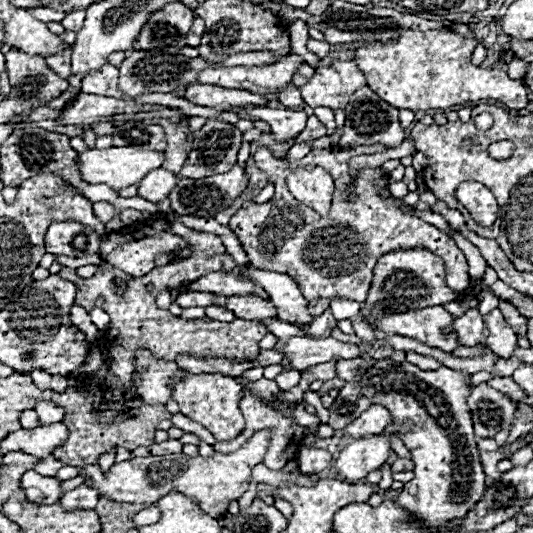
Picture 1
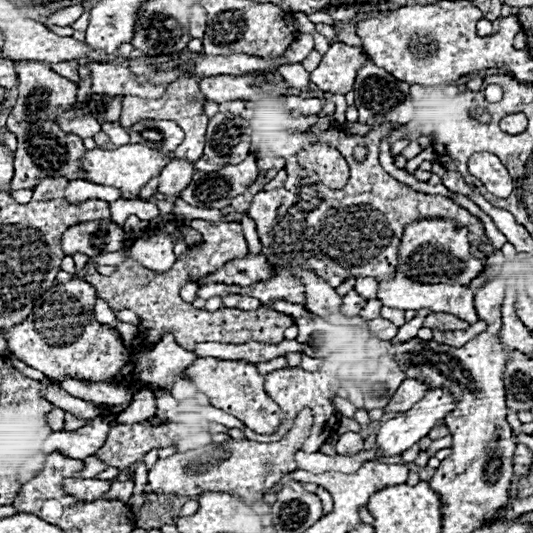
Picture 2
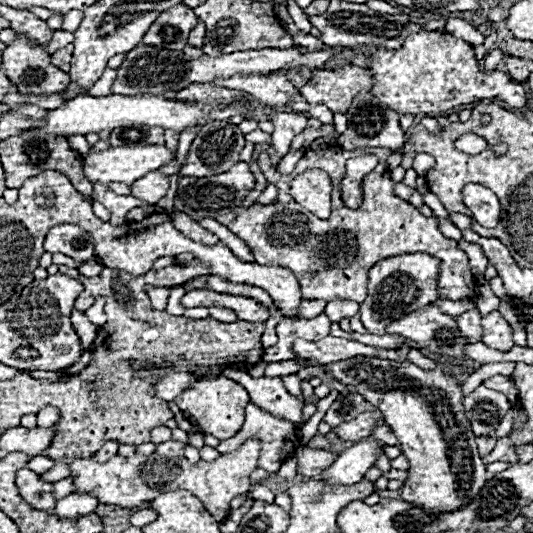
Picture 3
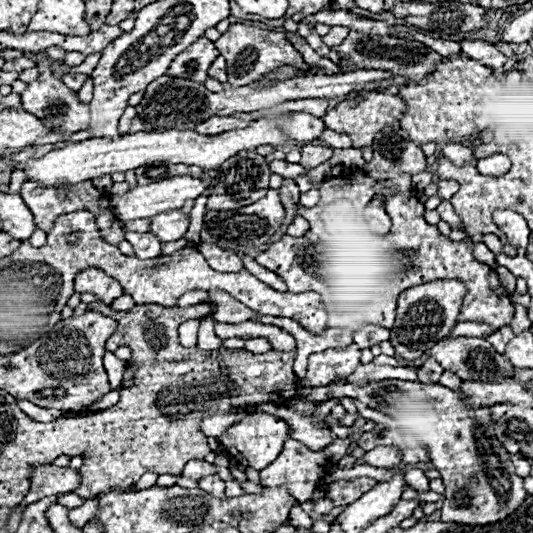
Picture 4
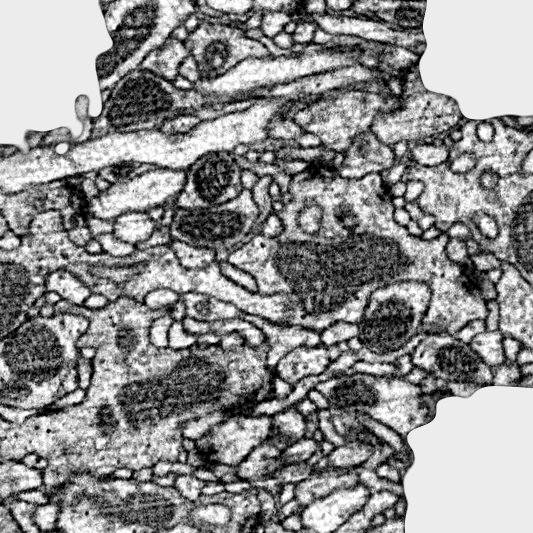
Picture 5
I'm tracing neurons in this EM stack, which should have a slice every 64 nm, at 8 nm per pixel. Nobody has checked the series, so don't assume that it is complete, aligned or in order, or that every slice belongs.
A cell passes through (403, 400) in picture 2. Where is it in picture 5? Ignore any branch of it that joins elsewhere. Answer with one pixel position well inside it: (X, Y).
(352, 454)

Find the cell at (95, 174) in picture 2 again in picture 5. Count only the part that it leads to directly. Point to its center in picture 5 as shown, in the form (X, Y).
(152, 189)

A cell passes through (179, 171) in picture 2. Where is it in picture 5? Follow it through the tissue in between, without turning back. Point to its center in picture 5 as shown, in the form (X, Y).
(133, 228)

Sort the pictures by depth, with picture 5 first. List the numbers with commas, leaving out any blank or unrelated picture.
5, 4, 3, 1, 2

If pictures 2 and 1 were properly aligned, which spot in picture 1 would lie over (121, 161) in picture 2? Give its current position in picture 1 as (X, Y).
(107, 163)

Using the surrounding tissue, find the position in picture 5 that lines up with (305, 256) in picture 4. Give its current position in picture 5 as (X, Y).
(275, 254)

